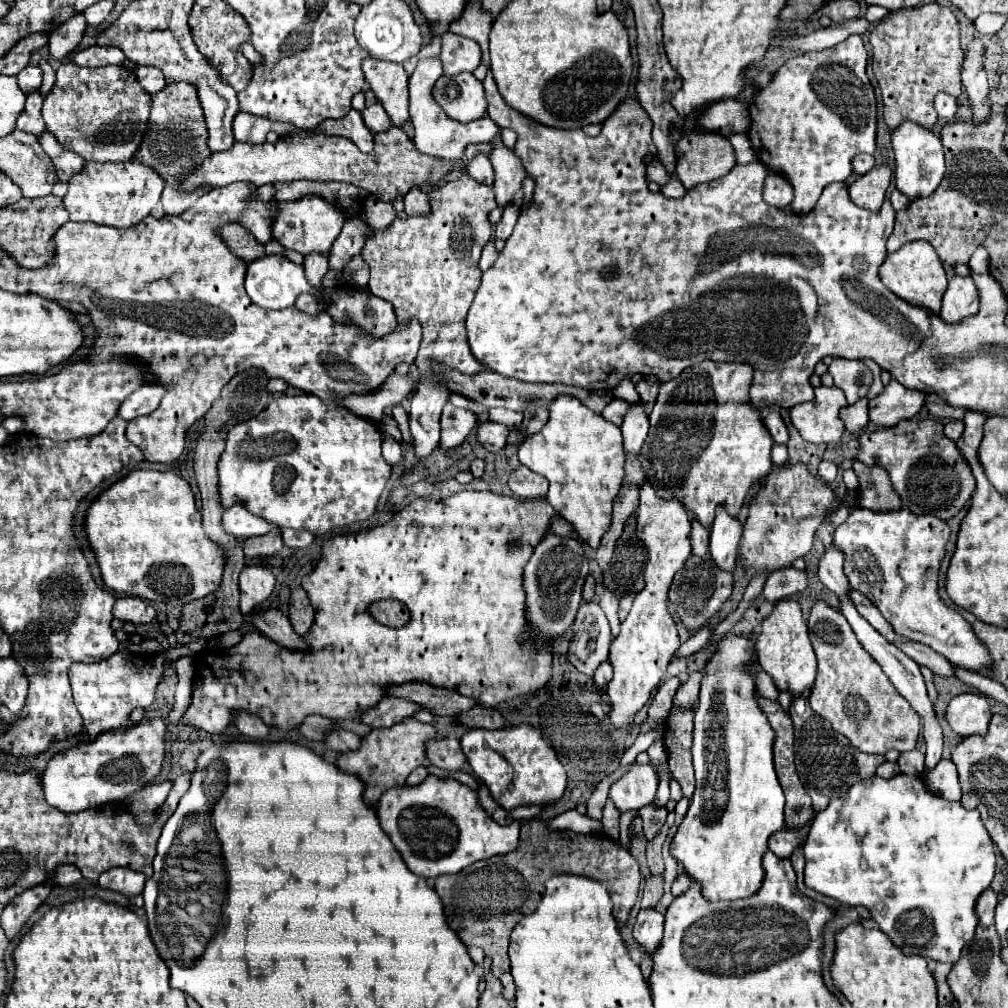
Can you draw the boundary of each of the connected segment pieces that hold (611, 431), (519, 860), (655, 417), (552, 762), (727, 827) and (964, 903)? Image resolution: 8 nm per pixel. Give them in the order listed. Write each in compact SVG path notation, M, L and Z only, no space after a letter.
M558 396L548 410L550 418L546 426L520 444L520 464L548 478L548 504L574 524L576 534L590 548L598 548L600 538L612 524L612 506L624 484L622 432L616 424L604 420L602 414L590 412L590 408L572 396Z
M544 820L522 822L520 844L514 852L474 862L454 876L438 876L436 880L434 888L444 904L450 928L466 946L480 946L486 956L490 956L492 974L504 984L506 1000L514 1000L514 980L510 976L508 960L510 932L520 922L520 918L536 910L536 904L542 896L540 888L544 892L544 882L562 872L588 876L602 882L612 896L612 902L622 904L614 906L616 920L626 922L636 902L640 884L640 870L634 856L604 834L584 836L574 832L550 830Z
M704 360L686 368L678 378L660 384L660 394L650 414L650 432L640 452L646 480L656 488L658 496L678 498L704 528L712 526L714 508L718 504L724 504L732 516L738 516L748 490L772 470L770 450L774 440L762 424L760 408L754 408L748 398L752 376L750 364Z
M522 724L502 730L468 730L460 742L474 774L488 786L504 810L526 804L550 804L562 798L568 782L566 772L556 752L544 742L536 728Z
M726 636L722 638L712 660L706 664L708 676L702 680L694 716L692 756L696 770L696 792L676 836L670 842L670 854L684 866L684 872L692 878L692 882L700 884L702 896L708 902L754 896L764 878L762 856L768 850L768 838L776 830L784 828L784 792L772 764L774 730L756 704L754 676L744 670L744 664L754 658L756 656L750 654L750 638Z
M898 774L890 780L884 780L880 776L872 776L870 780L864 780L864 782L858 782L854 784L848 794L844 798L836 798L828 804L826 810L818 812L816 818L812 820L812 828L808 832L808 838L806 838L806 844L802 846L804 850L804 856L806 856L806 866L804 866L804 884L824 896L830 896L846 906L866 906L872 914L872 918L876 920L876 924L880 926L880 930L884 934L890 936L890 940L906 954L906 956L912 956L912 954L918 954L918 956L924 956L924 958L930 958L930 960L936 960L936 962L948 962L948 964L954 964L960 954L962 954L962 948L966 946L968 940L972 940L974 936L974 930L976 930L976 924L978 924L978 918L974 914L974 902L976 898L980 896L982 890L986 890L994 878L994 872L996 872L996 856L994 856L994 844L992 844L992 838L990 834L986 832L982 820L980 820L980 814L978 810L966 810L960 802L948 802L940 796L934 796L926 790L922 778L918 776L906 776L906 774Z

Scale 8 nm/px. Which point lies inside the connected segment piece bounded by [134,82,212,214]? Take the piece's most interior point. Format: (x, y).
(177, 141)

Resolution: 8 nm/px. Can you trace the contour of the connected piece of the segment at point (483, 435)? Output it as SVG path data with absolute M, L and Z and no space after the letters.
M486 422L478 426L478 440L482 440L482 446L492 454L498 454L504 450L506 438L508 438L508 430L502 424Z

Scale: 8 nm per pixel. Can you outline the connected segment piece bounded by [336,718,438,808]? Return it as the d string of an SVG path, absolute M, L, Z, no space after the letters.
M414 718L402 720L390 728L374 728L364 740L360 750L356 752L346 752L338 758L336 766L342 772L348 774L356 774L358 778L362 778L366 782L366 792L364 792L364 800L366 804L370 804L372 808L376 808L378 800L382 798L382 794L390 788L402 788L406 786L406 778L410 776L410 772L418 766L424 764L426 758L426 740L438 736L436 728L432 724L424 724L418 722Z

